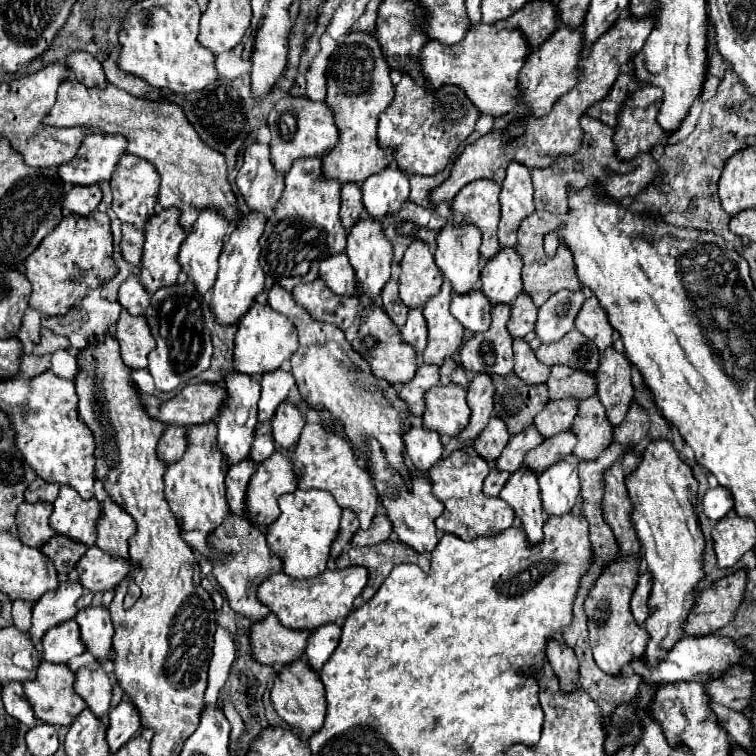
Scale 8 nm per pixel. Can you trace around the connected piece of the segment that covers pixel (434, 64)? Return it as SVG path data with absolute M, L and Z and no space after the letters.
M479 23L471 25L465 39L457 45L427 41L423 51L419 51L419 67L429 91L439 89L441 85L455 85L465 91L467 99L471 99L481 113L503 117L517 107L521 97L517 89L517 75L529 53L529 43L519 31L495 31L495 27Z

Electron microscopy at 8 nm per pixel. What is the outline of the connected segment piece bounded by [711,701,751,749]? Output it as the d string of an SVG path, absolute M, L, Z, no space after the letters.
M711 701L711 711L719 719L719 725L729 733L729 737L737 745L741 745L745 749L751 747L751 725L743 713L735 713L729 707L723 707L713 701Z

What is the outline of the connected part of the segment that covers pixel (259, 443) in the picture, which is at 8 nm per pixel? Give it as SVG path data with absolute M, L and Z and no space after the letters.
M259 423L255 427L255 443L251 445L251 459L259 465L265 459L269 459L269 455L275 451L273 445L273 437L271 437L271 423Z

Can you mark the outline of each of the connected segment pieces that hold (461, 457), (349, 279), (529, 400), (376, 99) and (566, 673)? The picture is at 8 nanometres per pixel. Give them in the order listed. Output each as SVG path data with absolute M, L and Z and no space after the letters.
M473 447L457 449L449 457L441 459L431 467L429 479L433 483L433 493L439 501L443 501L445 509L435 519L437 529L445 533L455 533L461 539L475 539L475 537L487 537L495 535L503 529L509 529L513 525L515 513L513 509L499 497L485 497L483 495L483 479L489 475L489 463L479 455Z
M345 253L323 259L323 263L319 263L319 279L323 279L327 287L337 295L355 295L353 269L347 263Z
M515 373L511 375L491 375L495 383L495 417L503 419L509 435L517 435L529 427L535 415L547 405L545 385L527 385Z
M371 33L347 35L327 67L327 99L325 103L333 109L339 127L339 143L323 157L323 179L335 179L345 183L341 187L341 223L349 231L363 215L361 189L359 185L383 171L393 161L393 149L381 149L377 145L377 121L393 99L393 83L389 79L389 65L383 59L381 45Z
M561 637L549 639L547 645L547 661L553 667L555 675L561 681L561 689L563 691L573 691L577 689L577 679L579 679L579 665L577 665L577 657L571 651L571 647L565 645L565 641Z

